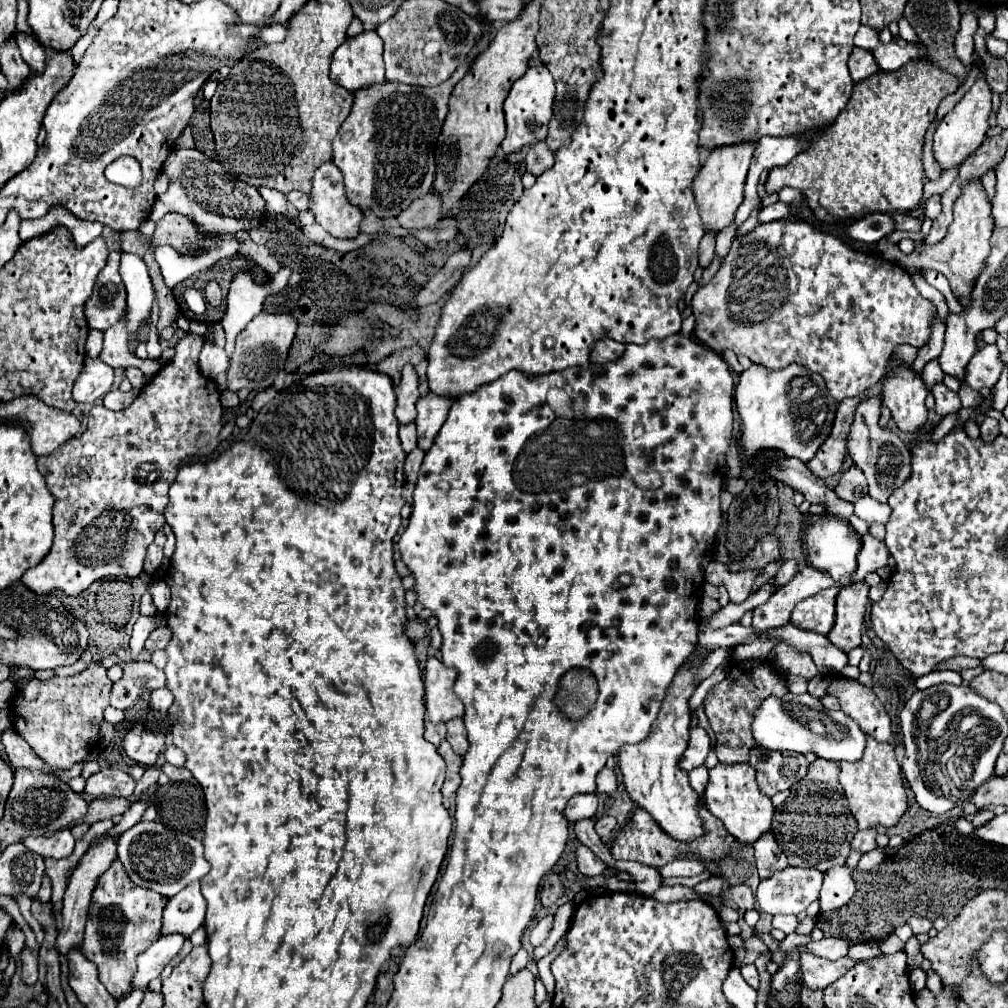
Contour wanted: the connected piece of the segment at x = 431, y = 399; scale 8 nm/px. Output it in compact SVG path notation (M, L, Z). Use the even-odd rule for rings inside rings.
M431 392L425 398L419 398L415 426L417 426L417 446L423 452L427 452L435 442L435 436L439 434L451 404L453 402L449 398L439 398L433 396Z

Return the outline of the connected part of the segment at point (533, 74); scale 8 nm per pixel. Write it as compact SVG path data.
M539 64L531 66L513 86L511 92L503 104L505 110L505 122L507 122L507 136L501 144L501 150L505 154L509 152L519 152L525 144L535 144L545 140L549 116L553 116L553 94L555 94L555 84L551 72Z

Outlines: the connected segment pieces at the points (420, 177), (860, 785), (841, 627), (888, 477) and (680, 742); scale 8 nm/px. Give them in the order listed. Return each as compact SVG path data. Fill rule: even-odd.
M483 20L481 22L481 38L479 42L471 48L469 56L465 62L455 70L455 74L439 86L433 88L413 88L407 84L377 84L377 88L367 88L365 92L355 92L355 104L353 112L341 124L337 136L333 138L333 162L335 166L343 172L345 178L345 188L347 188L347 198L353 206L359 210L371 210L377 218L391 218L399 216L403 210L409 208L409 204L423 194L427 194L433 186L435 178L435 144L441 134L443 120L447 116L447 100L455 88L455 84L469 72L471 62L489 48L491 44L491 22Z
M867 736L865 756L853 764L839 764L839 784L849 802L849 810L857 820L857 830L867 828L891 828L895 826L907 810L905 780L901 776L901 766L895 758L895 750L889 744L881 744Z
M851 582L843 586L843 590L839 590L837 616L827 638L843 652L861 646L865 604L869 600L867 594L869 594L869 586L865 582Z
M875 396L873 400L865 400L857 408L855 422L847 438L847 450L855 466L859 466L867 478L869 496L875 498L877 502L887 502L889 494L893 494L893 488L899 488L911 474L911 468L909 468L911 452L907 452L907 444L903 444L895 432L879 426L879 412L881 412L879 398L881 396Z
M695 658L693 662L687 662L679 668L661 702L661 710L657 714L657 720L653 722L649 736L643 742L625 744L619 748L619 770L623 774L623 786L629 798L639 808L649 812L665 834L685 844L705 834L703 820L697 812L697 806L703 800L689 786L687 772L681 772L681 768L677 768L677 760L681 760L681 752L685 752L685 744L689 740L689 698L697 688L697 684L693 684L695 670L703 664L703 660L705 658Z

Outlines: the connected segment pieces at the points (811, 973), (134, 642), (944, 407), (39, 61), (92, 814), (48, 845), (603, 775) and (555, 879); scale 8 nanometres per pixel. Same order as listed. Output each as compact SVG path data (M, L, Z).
M801 952L801 974L803 974L803 984L809 988L827 988L833 984L837 978L841 978L847 970L851 970L859 960L851 958L841 958L841 960L825 960L819 956L811 956L809 952Z
M141 616L137 620L137 624L133 626L133 636L131 636L131 654L133 654L133 660L135 656L143 650L143 644L147 640L147 636L159 628L159 626L165 626L165 620L163 618L151 618L151 616Z
M935 384L933 390L931 390L931 394L933 394L935 400L937 400L937 402L935 402L935 412L937 412L937 416L945 418L947 414L955 414L955 412L961 410L961 400L959 400L959 396L957 396L955 392L947 390L943 384Z
M15 34L17 46L21 50L21 58L29 64L33 74L41 74L45 70L45 50L41 50L41 44L37 44L37 40L33 36L25 36L25 34Z
M95 798L89 804L87 816L83 816L81 820L77 820L75 824L93 824L97 820L105 820L105 818L113 818L115 814L123 814L129 808L129 800L117 800L117 798Z
M61 830L55 832L51 838L25 838L23 844L33 850L39 852L41 856L51 856L51 858L67 858L73 848L75 848L75 838L69 830Z
M603 768L599 774L597 774L597 792L601 794L611 794L617 790L617 778L615 778L615 772L611 768Z
M551 872L541 880L541 894L539 896L541 896L543 906L553 906L563 896L563 884L557 874Z

